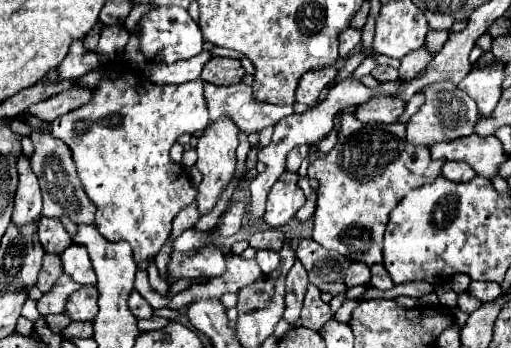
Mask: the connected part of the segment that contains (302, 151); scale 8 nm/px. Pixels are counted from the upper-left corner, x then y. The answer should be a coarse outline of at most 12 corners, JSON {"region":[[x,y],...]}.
{"region":[[308,145],[298,147],[286,159],[286,171],[298,173],[308,155]]}

